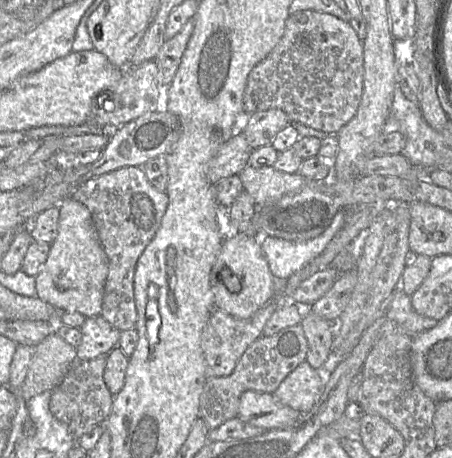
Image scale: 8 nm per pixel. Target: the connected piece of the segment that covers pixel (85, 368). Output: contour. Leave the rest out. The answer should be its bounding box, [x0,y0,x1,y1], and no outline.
[49,355,114,441]

